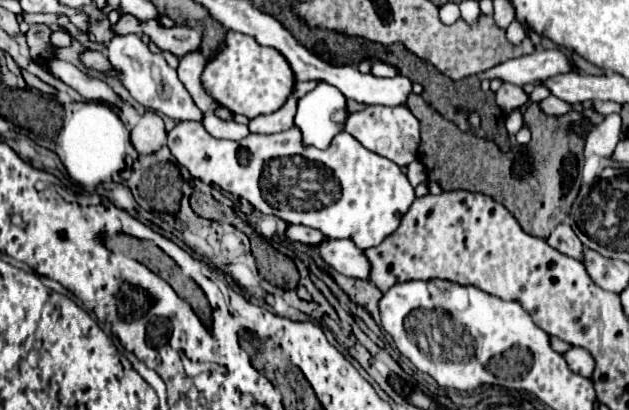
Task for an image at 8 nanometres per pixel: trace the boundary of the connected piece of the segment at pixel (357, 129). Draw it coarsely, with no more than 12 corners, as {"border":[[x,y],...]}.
{"border":[[367,106],[345,130],[399,166],[417,158],[419,122],[407,106]]}

